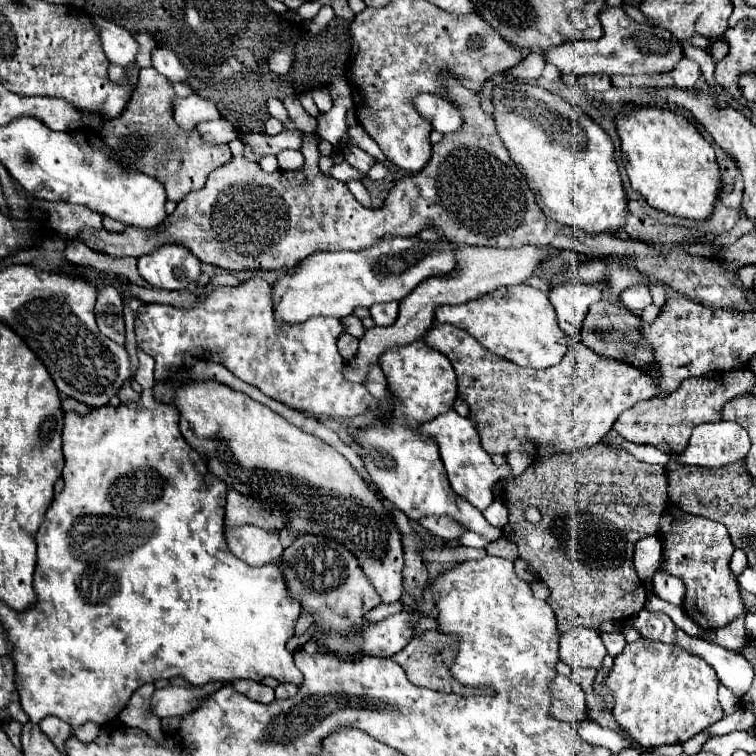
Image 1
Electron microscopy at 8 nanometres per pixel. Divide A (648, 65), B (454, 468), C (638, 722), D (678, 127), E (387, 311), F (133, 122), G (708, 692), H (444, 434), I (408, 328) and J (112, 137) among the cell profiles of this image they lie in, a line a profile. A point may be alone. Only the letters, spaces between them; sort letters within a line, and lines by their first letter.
A
B H
C G
D
E
F J
I

